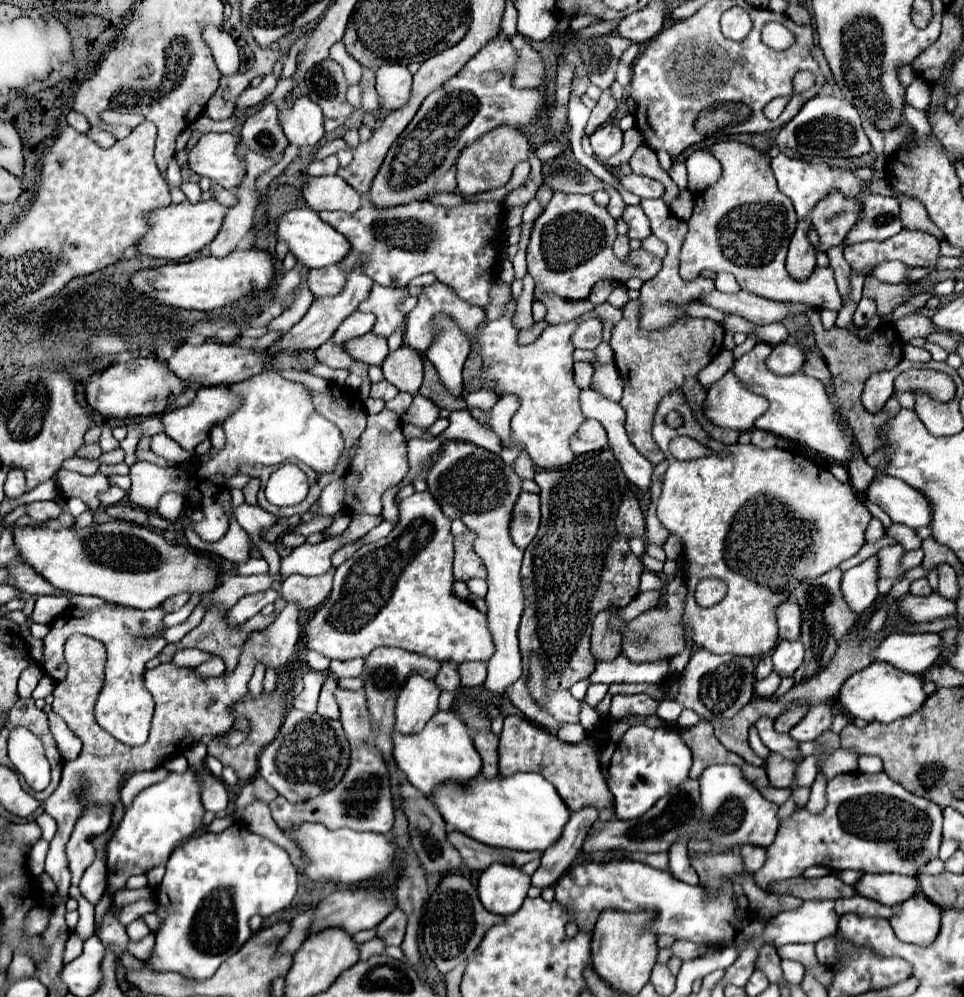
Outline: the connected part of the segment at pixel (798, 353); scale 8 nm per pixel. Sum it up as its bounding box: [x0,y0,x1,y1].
[766,342,806,374]

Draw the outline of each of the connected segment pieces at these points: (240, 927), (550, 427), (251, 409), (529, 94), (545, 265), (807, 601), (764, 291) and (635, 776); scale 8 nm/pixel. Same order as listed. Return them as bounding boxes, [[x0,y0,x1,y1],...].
[[146,822,298,980],[406,282,586,470],[128,370,344,542],[368,32,548,208],[528,192,662,300],[794,568,858,684],[680,142,842,312],[608,724,692,820]]

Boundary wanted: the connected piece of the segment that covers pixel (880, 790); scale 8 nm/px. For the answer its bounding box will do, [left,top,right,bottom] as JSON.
[754,772,942,892]

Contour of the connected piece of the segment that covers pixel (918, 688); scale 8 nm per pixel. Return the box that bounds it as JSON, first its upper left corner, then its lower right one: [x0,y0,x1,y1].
[838,662,928,722]

